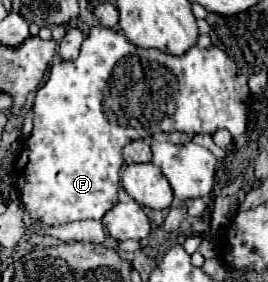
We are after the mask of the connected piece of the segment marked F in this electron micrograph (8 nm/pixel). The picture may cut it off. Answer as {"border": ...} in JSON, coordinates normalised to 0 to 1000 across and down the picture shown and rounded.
{"border":[[[343,92],[321,113],[321,135],[306,149],[299,170],[299,199],[284,213],[201,213],[194,241],[187,241],[187,270],[172,284],[172,298],[134,326],[127,348],[127,461],[60,574],[60,660],[75,674],[82,695],[82,723],[97,738],[97,752],[112,759],[119,780],[142,780],[157,794],[179,801],[224,801],[246,787],[276,787],[276,780],[373,780],[433,716],[433,688],[448,667],[448,596],[463,582],[455,567],[455,525],[515,489],[545,489],[567,475],[567,461],[604,433],[604,426],[642,426],[642,447],[664,468],[694,468],[694,475],[799,475],[813,461],[851,461],[866,475],[866,489],[896,489],[918,475],[925,461],[925,433],[933,433],[933,376],[925,376],[925,340],[933,340],[933,312],[925,312],[925,262],[903,262],[903,248],[888,248],[888,227],[813,163],[776,163],[776,170],[739,170],[716,163],[694,191],[679,199],[642,199],[627,184],[582,177],[582,170],[515,170],[493,149],[478,149],[478,135],[448,113],[448,106],[410,106],[388,92]]]}

